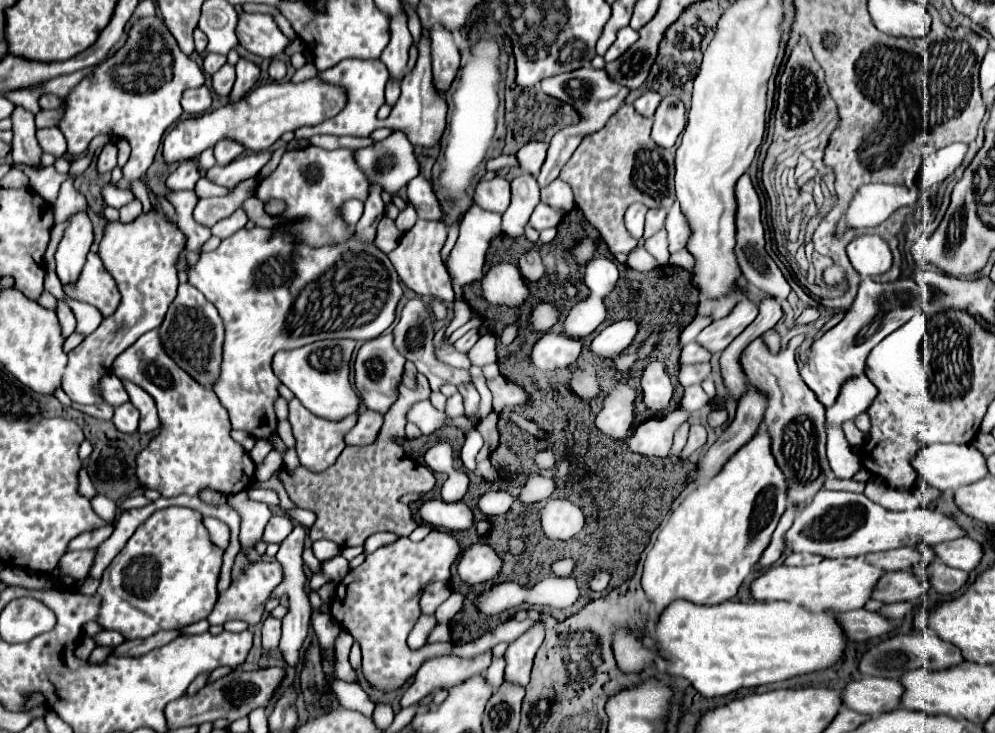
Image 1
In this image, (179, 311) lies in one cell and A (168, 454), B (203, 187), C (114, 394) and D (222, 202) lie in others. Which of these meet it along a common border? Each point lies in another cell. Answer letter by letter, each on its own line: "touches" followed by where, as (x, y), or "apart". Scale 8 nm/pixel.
A: touches (179, 365)
B: apart
C: apart
D: apart

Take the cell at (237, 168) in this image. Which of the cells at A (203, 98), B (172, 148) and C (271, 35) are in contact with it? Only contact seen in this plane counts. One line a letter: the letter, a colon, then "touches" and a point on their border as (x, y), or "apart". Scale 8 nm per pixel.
A: apart
B: touches (259, 151)
C: apart

